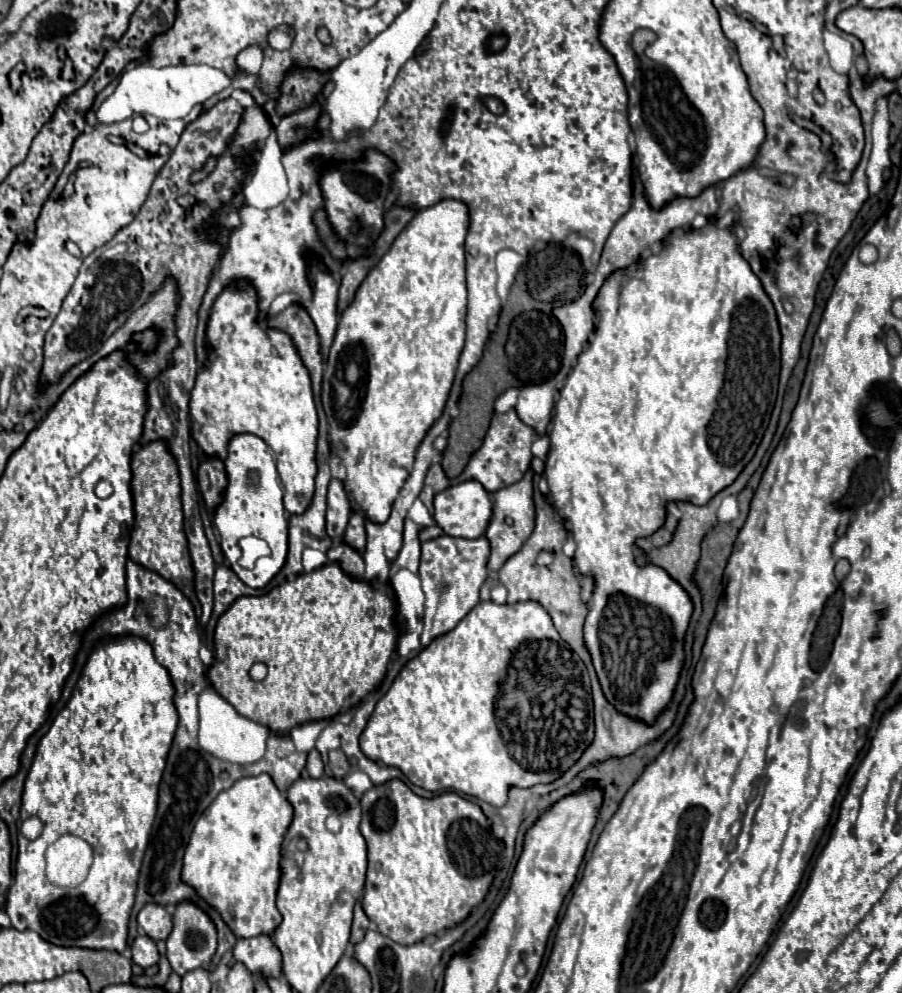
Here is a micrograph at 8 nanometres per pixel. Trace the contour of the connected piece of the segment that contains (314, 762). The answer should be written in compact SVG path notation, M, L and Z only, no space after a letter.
M311 750L307 756L307 772L311 774L311 778L321 778L323 776L323 762L317 750Z

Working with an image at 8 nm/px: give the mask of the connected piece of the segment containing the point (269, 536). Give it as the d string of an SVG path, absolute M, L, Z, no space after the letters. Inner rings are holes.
M233 434L227 446L227 458L225 458L225 472L227 472L227 486L223 490L223 502L215 508L213 514L213 524L219 532L221 538L221 550L231 566L231 570L251 588L265 588L269 580L283 568L287 560L287 548L289 548L289 538L287 538L287 526L289 526L289 516L283 506L283 486L279 482L279 472L275 466L275 460L271 456L269 446L255 434ZM249 472L259 472L259 474L269 474L269 480L261 482L259 488L249 486L247 474ZM245 536L257 536L265 540L271 548L271 558L263 558L261 566L255 566L253 570L241 568L239 566L239 540Z

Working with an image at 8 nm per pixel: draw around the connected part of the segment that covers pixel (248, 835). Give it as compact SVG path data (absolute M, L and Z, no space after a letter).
M269 774L247 776L237 780L229 790L223 790L215 802L199 816L191 840L183 858L183 882L191 884L201 898L205 898L223 920L229 924L237 938L249 938L257 934L271 934L279 922L281 914L275 906L277 888L281 882L281 848L285 832L293 820L291 802L279 792Z

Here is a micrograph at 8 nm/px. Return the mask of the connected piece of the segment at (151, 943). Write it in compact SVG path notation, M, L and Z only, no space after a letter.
M145 934L137 936L133 946L131 946L131 960L135 964L139 964L141 968L149 968L149 966L157 964L159 962L159 952L157 952L155 940L147 938Z

